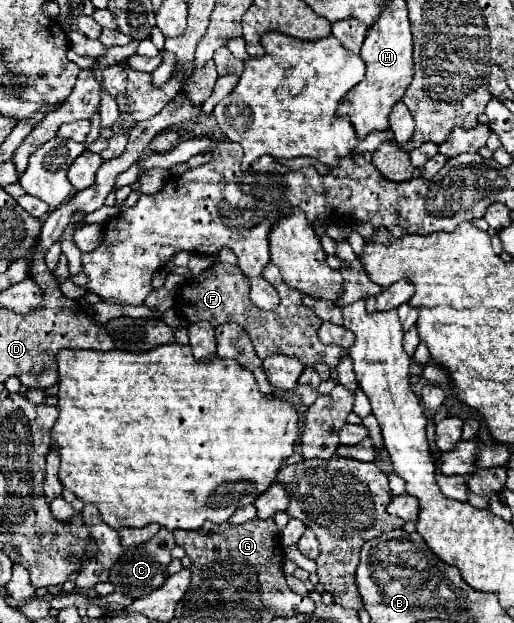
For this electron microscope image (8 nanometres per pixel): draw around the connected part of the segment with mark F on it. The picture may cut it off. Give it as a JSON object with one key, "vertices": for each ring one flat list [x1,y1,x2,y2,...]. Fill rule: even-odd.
{"vertices":[[215,263,211,269,203,271,199,279,185,281,177,293,175,307,189,323,209,321,213,327,227,323,227,321,239,323,249,333,255,353,261,359,283,353,283,355,299,357,305,367,311,367,317,361,323,361,329,367,335,367,337,357,341,357,341,353,347,353,347,349,341,349,337,345,323,345,319,341,317,337,317,325,321,325,319,317,301,303,301,293,297,289,285,285,279,269,273,263,265,267,263,277,277,289,281,297,281,303,275,311,263,311,251,303,249,283,245,281,245,275,241,273,237,265,229,265,229,263]]}

